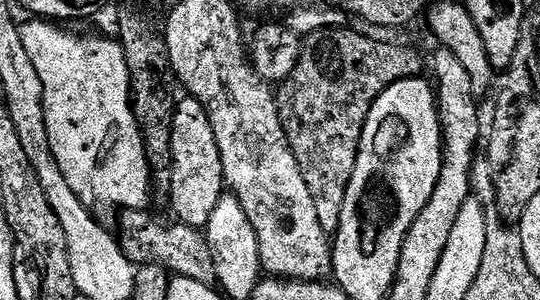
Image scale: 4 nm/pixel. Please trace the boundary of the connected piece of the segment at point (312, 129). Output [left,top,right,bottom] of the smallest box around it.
[279,26,421,233]

